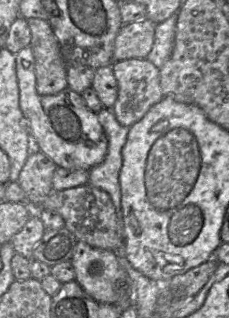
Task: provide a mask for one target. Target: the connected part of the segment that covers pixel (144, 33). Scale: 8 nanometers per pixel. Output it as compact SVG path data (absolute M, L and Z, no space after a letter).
M148 19L123 24L115 38L113 60L146 58L154 43L155 26Z

